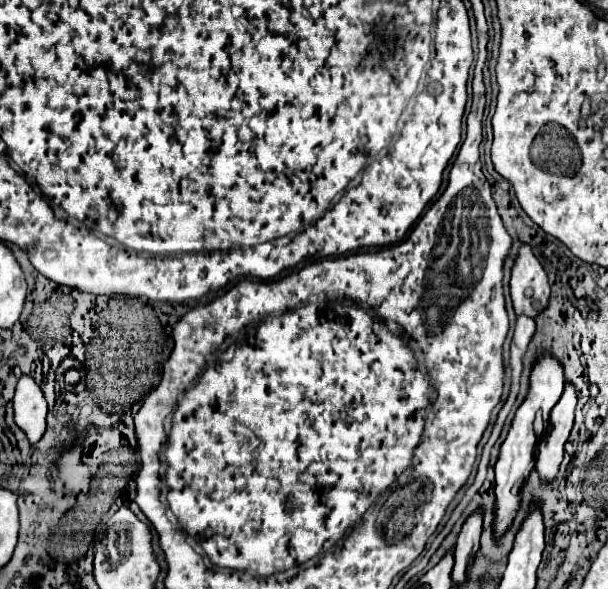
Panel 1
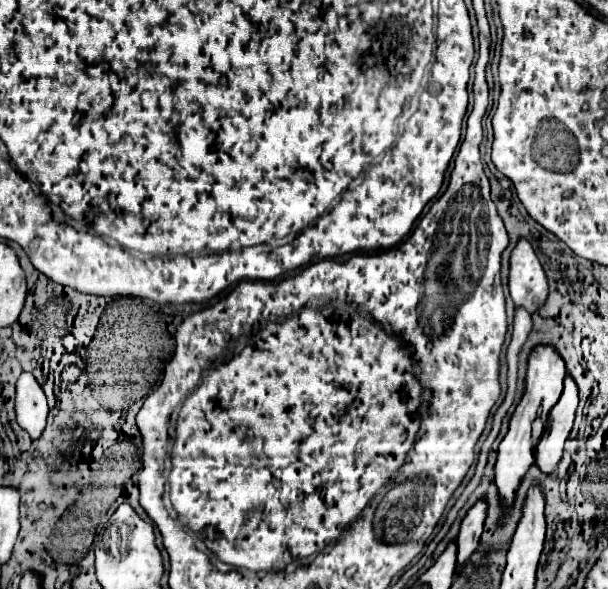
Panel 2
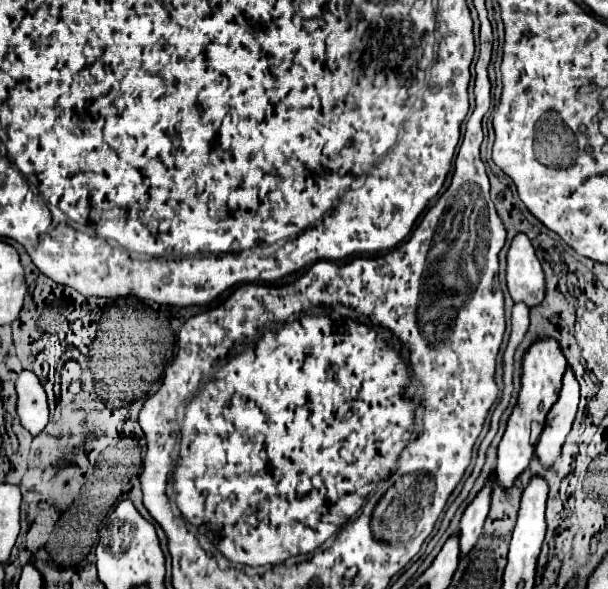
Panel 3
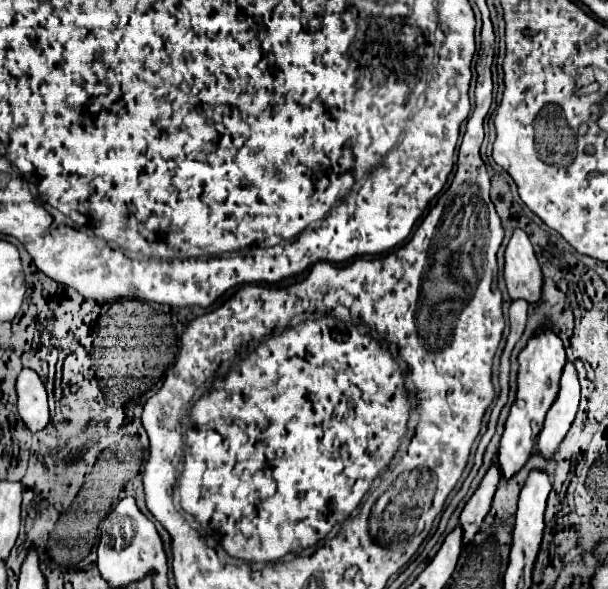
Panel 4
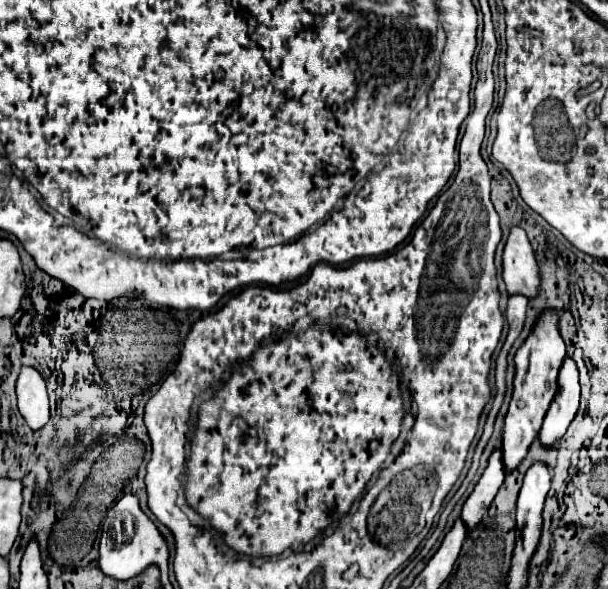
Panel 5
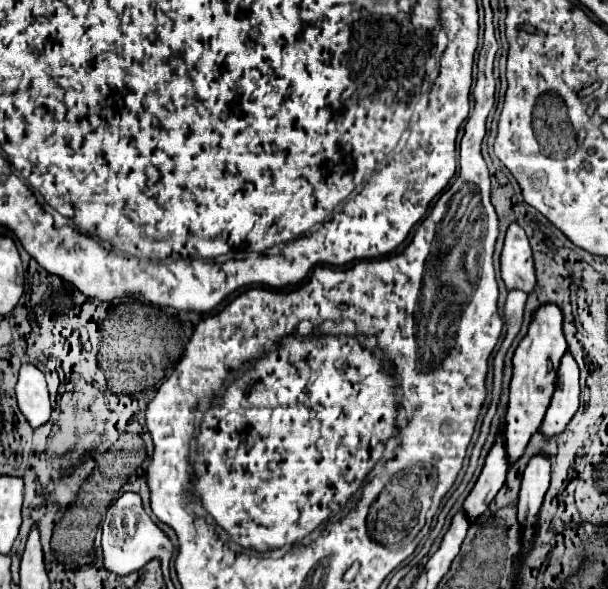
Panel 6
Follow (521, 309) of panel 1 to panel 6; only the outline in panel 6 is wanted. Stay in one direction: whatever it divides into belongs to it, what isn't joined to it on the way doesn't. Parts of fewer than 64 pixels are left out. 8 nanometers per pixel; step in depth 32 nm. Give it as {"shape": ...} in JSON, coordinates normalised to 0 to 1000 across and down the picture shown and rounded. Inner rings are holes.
{"shape":[[[839,380],[822,435],[826,475],[836,492],[859,492],[872,499],[882,486],[882,455],[865,394],[852,380]]]}

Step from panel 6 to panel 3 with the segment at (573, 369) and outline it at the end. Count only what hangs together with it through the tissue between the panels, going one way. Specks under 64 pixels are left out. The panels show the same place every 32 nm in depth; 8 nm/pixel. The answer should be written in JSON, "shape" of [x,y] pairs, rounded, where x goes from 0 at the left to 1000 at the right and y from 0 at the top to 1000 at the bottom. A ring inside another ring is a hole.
{"shape":[[[931,628],[928,645],[924,645],[924,666],[918,683],[908,689],[901,699],[901,713],[895,723],[895,733],[882,754],[882,778],[895,795],[908,795],[914,778],[921,774],[924,754],[941,727],[947,696],[951,696],[951,676],[954,676],[954,659],[947,652],[947,642],[941,632]]]}

